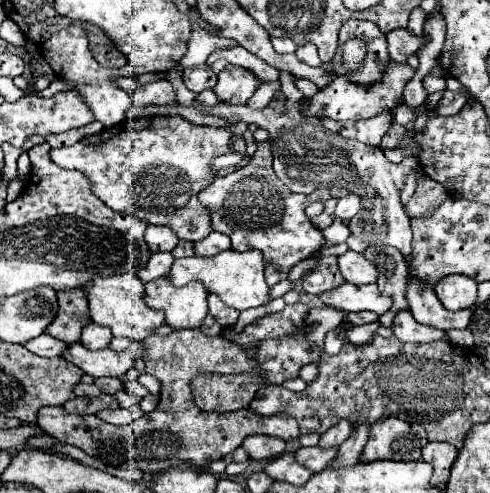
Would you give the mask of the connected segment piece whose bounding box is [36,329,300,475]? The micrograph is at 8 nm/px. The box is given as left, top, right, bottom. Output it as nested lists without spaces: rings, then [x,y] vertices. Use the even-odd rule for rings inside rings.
[[[180,329],[164,337],[150,335],[142,341],[142,345],[146,345],[146,373],[158,377],[162,383],[160,403],[154,411],[144,413],[140,419],[132,421],[126,427],[116,427],[100,421],[96,415],[72,415],[66,413],[64,407],[44,407],[36,415],[38,427],[44,429],[50,437],[58,439],[60,443],[74,445],[84,453],[102,459],[108,465],[136,463],[148,475],[160,473],[172,465],[180,465],[186,461],[206,469],[212,461],[224,459],[236,447],[240,447],[248,435],[256,433],[274,435],[284,441],[298,439],[298,423],[286,413],[260,417],[248,409],[240,409],[236,413],[204,413],[202,409],[196,409],[190,381],[202,369],[226,375],[256,375],[260,371],[256,361],[252,361],[252,357],[248,357],[236,343],[226,341],[222,335],[208,337],[200,333],[200,329]]]

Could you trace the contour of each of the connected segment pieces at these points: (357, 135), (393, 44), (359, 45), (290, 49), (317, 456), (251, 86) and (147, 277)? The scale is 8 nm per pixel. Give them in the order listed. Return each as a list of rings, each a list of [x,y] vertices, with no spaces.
[[[388,111],[380,113],[378,117],[372,119],[364,119],[364,121],[356,121],[356,125],[348,125],[348,121],[334,121],[332,119],[322,119],[325,129],[330,129],[332,133],[344,133],[344,137],[356,139],[360,143],[366,143],[370,147],[380,147],[382,137],[386,135],[386,131],[392,125],[392,117],[386,117]]]
[[[394,29],[392,33],[388,33],[388,53],[390,59],[396,63],[406,63],[406,59],[416,53],[416,49],[420,49],[424,37],[416,37],[412,35],[408,29]]]
[[[350,39],[344,43],[342,49],[342,65],[348,73],[360,69],[364,65],[364,55],[366,55],[366,43],[362,39]]]
[[[270,37],[270,41],[272,41],[272,45],[274,45],[274,49],[278,51],[278,53],[294,53],[296,51],[296,43],[292,41],[292,39],[278,39],[278,37]]]
[[[300,447],[296,453],[294,453],[294,459],[304,465],[306,469],[318,473],[322,469],[328,467],[328,463],[334,461],[338,449],[322,449],[322,447]]]
[[[228,65],[218,75],[218,83],[214,85],[214,93],[218,95],[220,101],[242,105],[242,103],[248,103],[248,99],[254,95],[258,85],[260,85],[260,79],[252,77],[252,73],[248,73],[248,69]]]
[[[154,253],[150,255],[150,261],[144,269],[140,269],[138,277],[142,283],[148,283],[152,279],[158,279],[158,277],[164,277],[168,273],[168,269],[172,267],[174,263],[174,257],[172,253]]]

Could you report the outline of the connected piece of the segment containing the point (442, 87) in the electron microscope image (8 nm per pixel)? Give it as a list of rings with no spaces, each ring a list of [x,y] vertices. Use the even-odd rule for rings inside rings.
[[[424,77],[424,89],[428,93],[434,93],[434,91],[446,91],[446,79],[438,79],[438,77]]]

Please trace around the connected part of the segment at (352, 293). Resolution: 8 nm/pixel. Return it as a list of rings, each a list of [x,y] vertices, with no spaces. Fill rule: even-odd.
[[[344,283],[336,289],[330,289],[328,293],[320,293],[318,295],[320,301],[324,305],[342,309],[344,313],[350,311],[374,311],[378,315],[386,313],[392,307],[392,299],[382,295],[378,291],[378,285],[352,285],[352,283]]]

